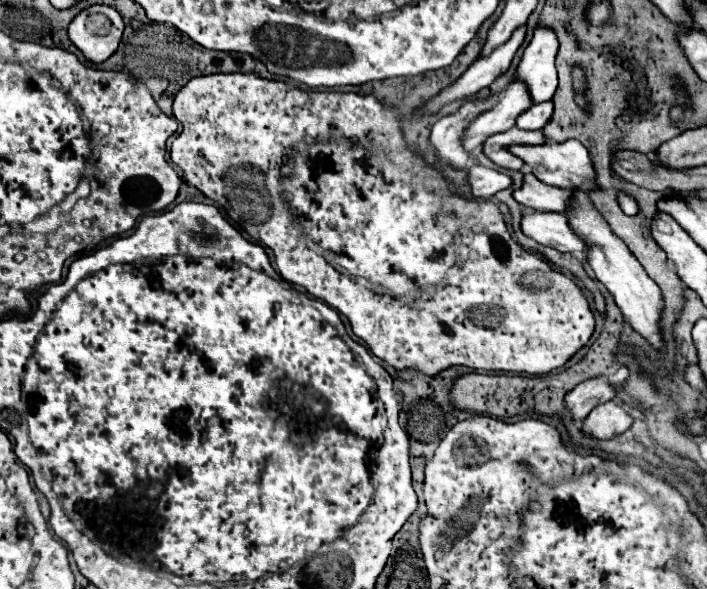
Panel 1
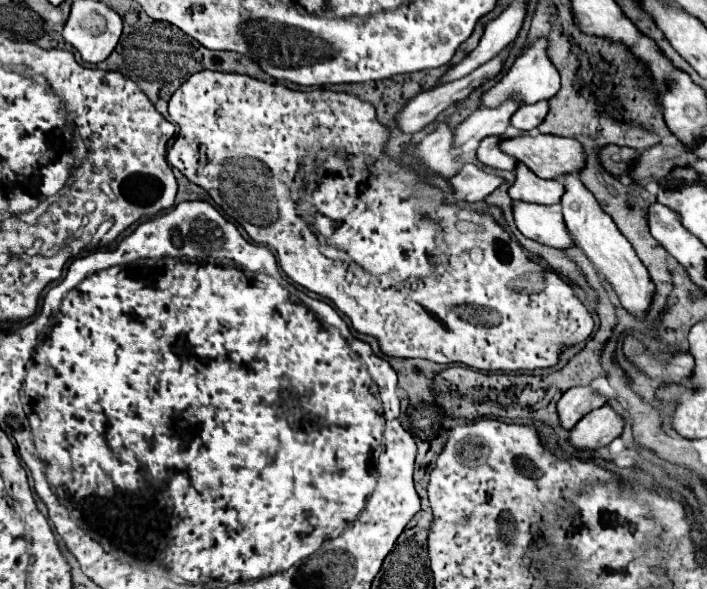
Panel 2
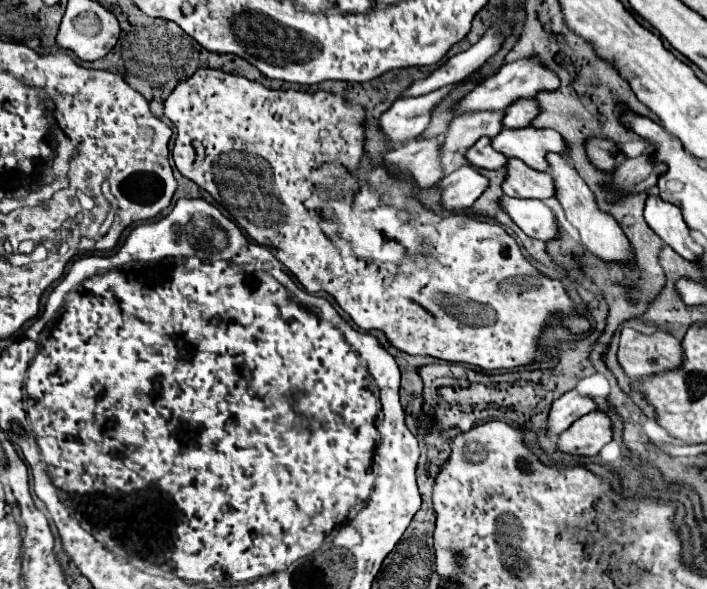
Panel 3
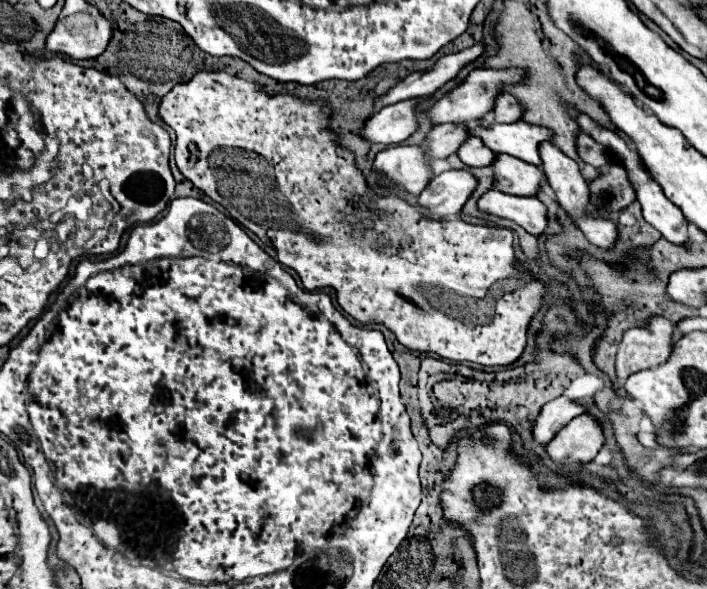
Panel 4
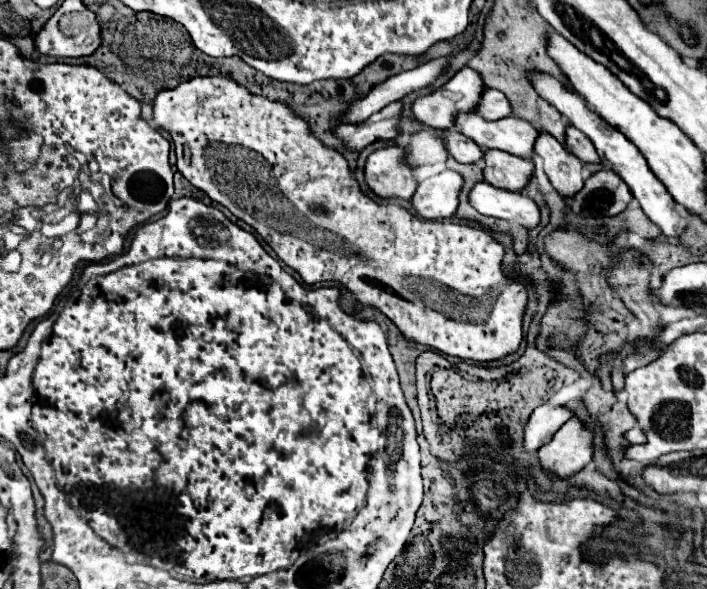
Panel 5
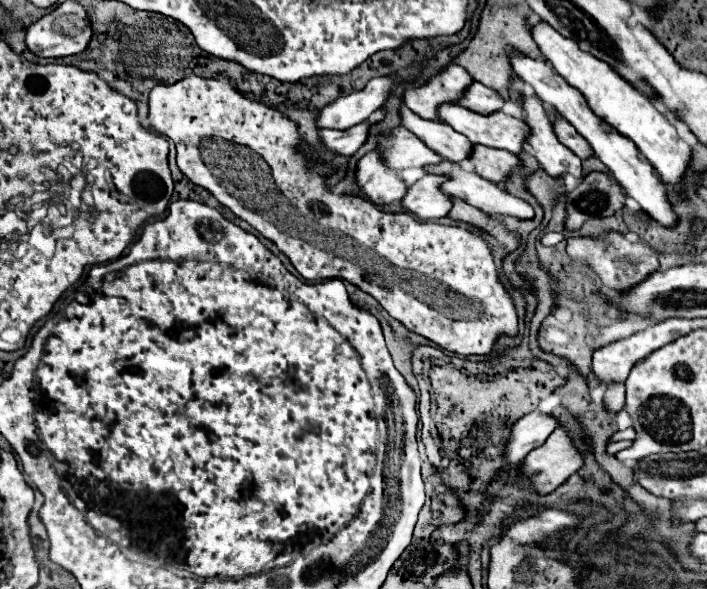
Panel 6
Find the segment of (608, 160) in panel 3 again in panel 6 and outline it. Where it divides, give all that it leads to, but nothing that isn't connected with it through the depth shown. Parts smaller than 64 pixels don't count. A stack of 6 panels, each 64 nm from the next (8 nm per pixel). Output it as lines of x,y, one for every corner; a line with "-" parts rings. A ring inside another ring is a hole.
556,112
556,124
554,124
554,134
558,136
558,140
570,148
576,156
580,158
588,158
592,154
590,144
572,128
572,124
568,120
564,120
558,112

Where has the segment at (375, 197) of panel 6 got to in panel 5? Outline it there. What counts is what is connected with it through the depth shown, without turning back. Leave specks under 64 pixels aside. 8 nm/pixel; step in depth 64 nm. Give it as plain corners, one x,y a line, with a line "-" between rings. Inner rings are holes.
390,146
372,152
364,164
364,180
368,188
382,200
408,200
416,190
416,180
404,164
404,148

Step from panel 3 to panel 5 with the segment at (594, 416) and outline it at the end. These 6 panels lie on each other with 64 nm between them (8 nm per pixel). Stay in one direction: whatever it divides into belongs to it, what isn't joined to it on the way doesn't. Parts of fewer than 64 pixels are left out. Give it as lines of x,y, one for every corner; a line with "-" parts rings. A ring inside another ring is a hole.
570,418
554,438
538,448
536,460
550,478
570,478
592,460
592,434
578,418

